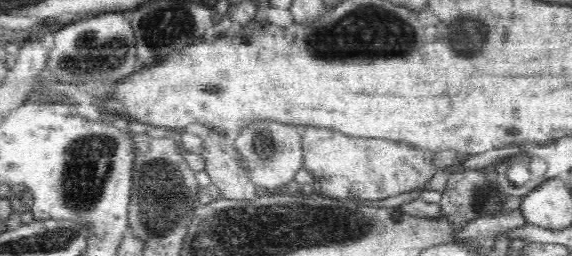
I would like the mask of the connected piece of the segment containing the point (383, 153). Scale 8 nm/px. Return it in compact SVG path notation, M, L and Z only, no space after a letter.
M315 124L301 125L303 165L322 182L323 195L329 198L360 201L381 201L405 193L427 191L435 179L439 150L420 149L415 144L385 138L360 138L347 135L337 128Z

